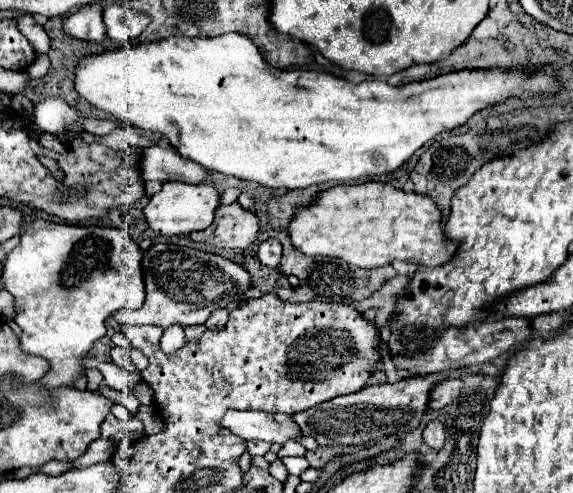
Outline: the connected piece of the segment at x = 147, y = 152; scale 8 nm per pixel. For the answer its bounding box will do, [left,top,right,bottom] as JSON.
[140,146,210,184]

